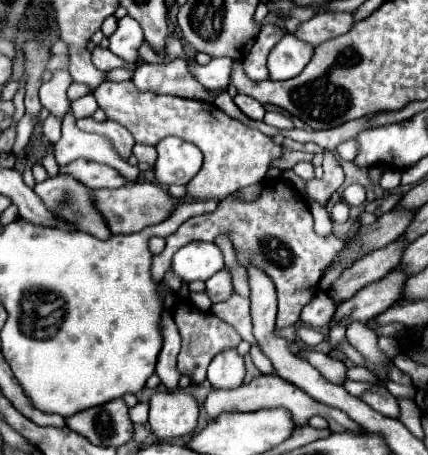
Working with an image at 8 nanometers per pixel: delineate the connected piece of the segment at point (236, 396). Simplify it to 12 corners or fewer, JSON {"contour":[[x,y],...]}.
{"contour":[[277,374],[203,402],[215,420],[223,412],[285,408],[305,426],[323,416],[331,432],[361,430],[345,412],[325,406]]}

